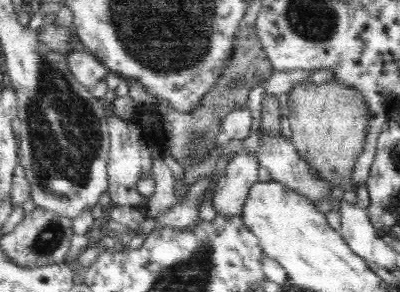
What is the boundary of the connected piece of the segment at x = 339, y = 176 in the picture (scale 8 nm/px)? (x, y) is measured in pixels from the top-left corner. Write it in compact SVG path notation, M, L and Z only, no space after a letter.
M331 79L323 83L297 84L290 90L289 97L291 141L300 157L306 159L330 187L341 186L344 192L353 190L351 174L356 158L364 151L367 113L372 113L363 92Z

